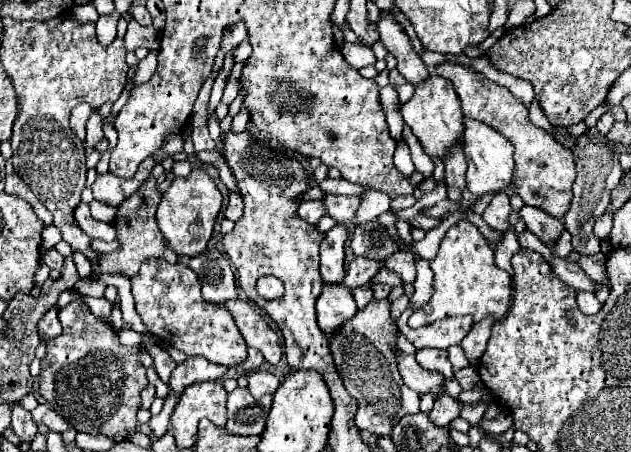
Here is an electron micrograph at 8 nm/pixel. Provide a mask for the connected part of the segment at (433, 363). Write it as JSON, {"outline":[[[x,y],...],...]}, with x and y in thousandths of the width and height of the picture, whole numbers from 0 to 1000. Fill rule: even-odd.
{"outline":[[[689,770],[666,772],[661,774],[658,790],[670,814],[681,821],[689,819],[699,823],[699,827],[712,838],[719,836],[716,810],[707,774]]]}

